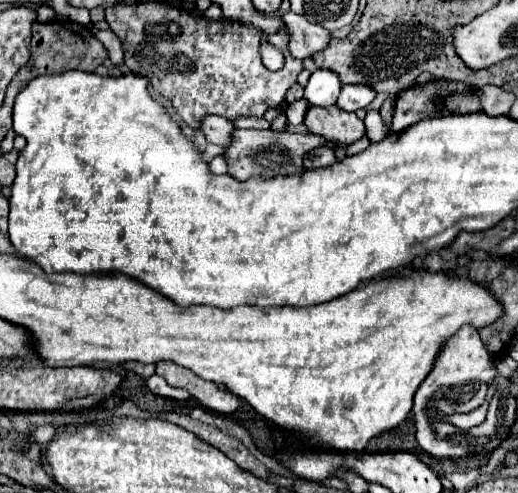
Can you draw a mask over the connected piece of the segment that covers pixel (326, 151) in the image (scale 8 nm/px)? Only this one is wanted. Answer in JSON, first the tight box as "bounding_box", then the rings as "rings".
{"bounding_box":[304,145,336,169],"rings":[[[322,145],[322,147],[316,147],[314,151],[306,153],[306,159],[304,159],[304,167],[306,169],[318,169],[318,167],[328,167],[336,161],[336,153],[332,147],[328,145]]]}

